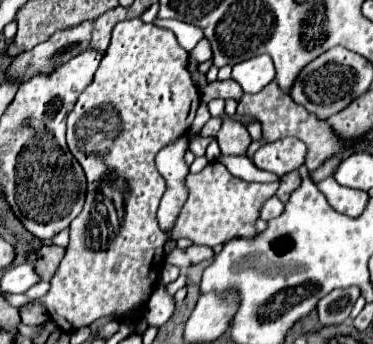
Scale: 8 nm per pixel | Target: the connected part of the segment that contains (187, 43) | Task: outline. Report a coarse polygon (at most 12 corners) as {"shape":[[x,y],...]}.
{"shape":[[156,19],[153,24],[176,32],[188,52],[204,36],[182,20]]}

